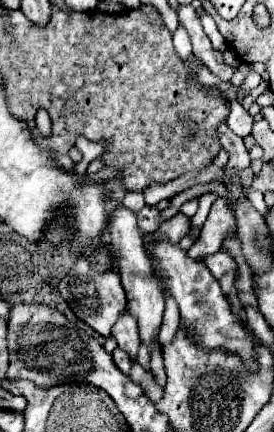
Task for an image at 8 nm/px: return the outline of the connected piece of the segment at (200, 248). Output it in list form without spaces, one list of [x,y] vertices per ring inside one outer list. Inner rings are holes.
[[[219,197],[212,204],[208,220],[200,230],[198,242],[194,242],[194,246],[188,250],[188,258],[200,258],[200,256],[218,252],[222,248],[222,240],[236,229],[236,219],[231,206],[225,198]]]

